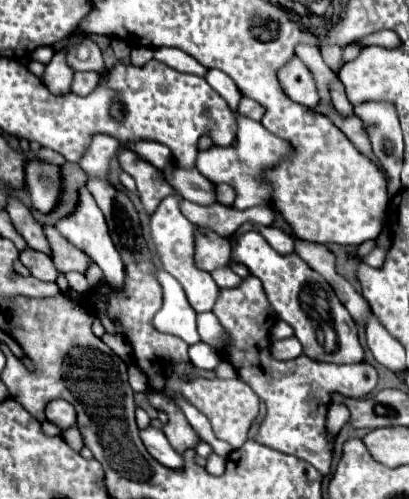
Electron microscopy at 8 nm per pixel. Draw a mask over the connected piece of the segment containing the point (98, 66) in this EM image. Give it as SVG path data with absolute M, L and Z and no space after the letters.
M88 36L82 42L72 44L72 48L68 48L66 62L70 68L74 68L74 72L88 72L88 70L100 72L106 68L98 44Z

